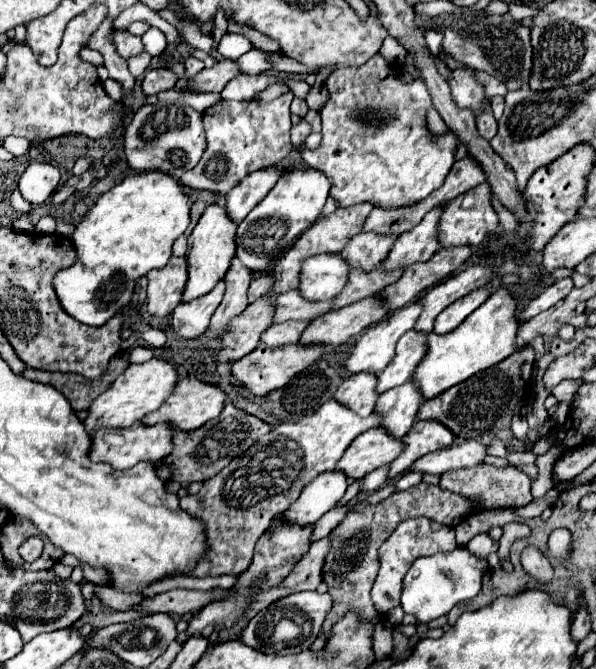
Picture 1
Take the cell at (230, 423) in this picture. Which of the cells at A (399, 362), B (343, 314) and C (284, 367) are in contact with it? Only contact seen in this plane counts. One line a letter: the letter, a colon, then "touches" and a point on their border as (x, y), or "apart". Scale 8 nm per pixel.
A: apart
B: apart
C: apart

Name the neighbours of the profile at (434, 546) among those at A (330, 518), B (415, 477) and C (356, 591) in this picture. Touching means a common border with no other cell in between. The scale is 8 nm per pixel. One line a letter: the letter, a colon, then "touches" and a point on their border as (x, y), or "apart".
A: apart
B: apart
C: touches (385, 541)

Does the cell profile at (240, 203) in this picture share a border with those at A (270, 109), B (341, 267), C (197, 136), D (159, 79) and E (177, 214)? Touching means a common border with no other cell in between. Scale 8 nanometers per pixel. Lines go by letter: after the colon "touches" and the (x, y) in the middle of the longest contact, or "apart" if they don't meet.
A: touches (247, 176)
B: apart
C: apart
D: apart
E: apart

